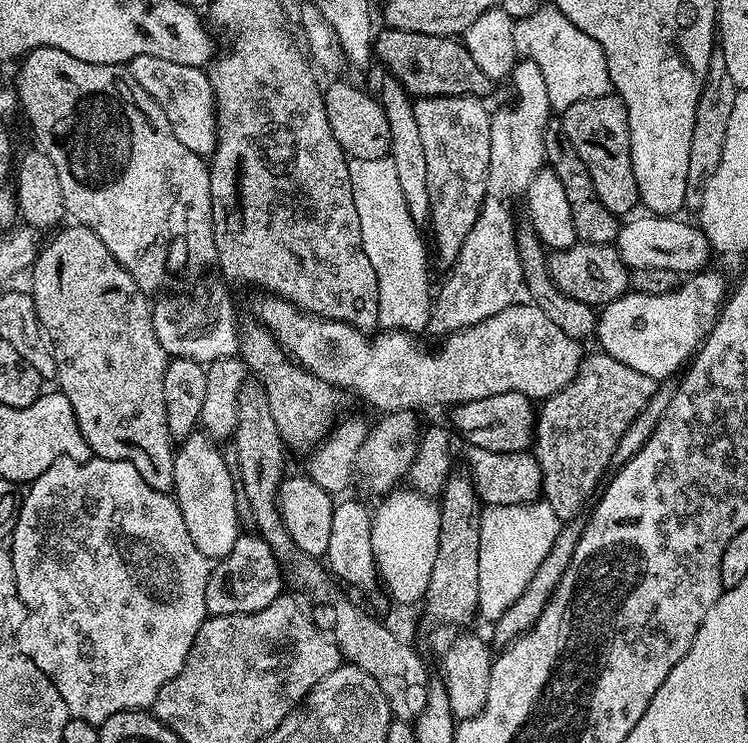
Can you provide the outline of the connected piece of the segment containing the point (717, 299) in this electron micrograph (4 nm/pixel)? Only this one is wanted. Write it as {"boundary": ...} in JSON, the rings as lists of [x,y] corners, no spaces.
{"boundary":[[[701,270],[695,273],[695,275],[693,275],[691,278],[685,279],[683,283],[681,283],[680,287],[676,288],[670,294],[651,296],[650,294],[642,294],[641,292],[632,290],[623,296],[619,296],[614,302],[603,305],[598,312],[596,330],[594,333],[595,339],[600,339],[600,344],[602,347],[604,347],[601,349],[603,349],[607,355],[614,357],[614,359],[616,359],[618,362],[622,362],[626,366],[630,366],[634,370],[638,370],[638,374],[646,374],[649,376],[649,378],[651,378],[651,380],[664,382],[669,378],[672,378],[672,375],[675,377],[677,373],[679,373],[681,369],[683,369],[685,365],[691,361],[694,353],[697,351],[697,349],[699,349],[700,345],[704,343],[708,333],[712,331],[712,327],[715,326],[716,321],[720,318],[720,309],[724,307],[724,301],[726,299],[726,288],[724,292],[724,280],[718,273],[708,271],[709,270]]]}

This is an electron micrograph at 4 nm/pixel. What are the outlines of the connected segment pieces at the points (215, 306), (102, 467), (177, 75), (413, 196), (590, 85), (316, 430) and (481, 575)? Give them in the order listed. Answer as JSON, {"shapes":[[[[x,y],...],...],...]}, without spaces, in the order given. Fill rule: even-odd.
{"shapes":[[[[212,288],[209,292],[200,292],[197,296],[164,296],[161,295],[160,301],[153,303],[151,305],[152,309],[152,325],[154,326],[154,334],[158,334],[158,342],[162,342],[162,350],[168,352],[169,357],[181,356],[182,358],[190,358],[191,360],[197,360],[199,364],[205,366],[212,363],[214,360],[227,360],[229,358],[235,357],[236,352],[240,348],[240,336],[236,333],[236,308],[232,305],[232,296],[224,288]]],[[[64,456],[55,460],[38,479],[27,485],[20,506],[20,518],[10,537],[10,555],[18,594],[28,611],[18,632],[20,648],[34,662],[34,666],[38,666],[38,670],[45,672],[56,683],[56,689],[68,707],[69,717],[84,719],[99,726],[106,722],[106,718],[119,712],[151,709],[152,703],[158,698],[158,690],[162,690],[162,686],[166,686],[166,682],[170,682],[170,678],[182,670],[198,630],[209,617],[206,610],[206,582],[210,560],[194,546],[176,500],[169,493],[151,488],[146,478],[142,478],[140,471],[130,462],[99,458],[78,461]]],[[[138,55],[128,66],[140,86],[160,106],[182,146],[202,157],[210,156],[216,148],[216,96],[211,75],[204,69],[185,66],[154,55]]],[[[387,78],[380,84],[378,99],[383,105],[391,136],[390,155],[398,170],[398,182],[402,182],[402,198],[410,210],[410,218],[418,226],[429,223],[432,215],[426,186],[426,149],[422,146],[422,134],[418,134],[418,122],[414,118],[414,100],[395,78]]],[[[541,6],[528,16],[521,16],[515,21],[513,26],[514,46],[521,57],[532,60],[538,70],[542,70],[542,78],[546,78],[546,94],[550,98],[550,106],[557,113],[562,114],[574,102],[585,100],[586,98],[598,98],[609,95],[612,88],[612,79],[608,73],[608,63],[606,54],[590,34],[578,30],[570,18],[566,18],[555,6]]],[[[283,351],[260,352],[256,356],[256,368],[261,372],[265,388],[268,391],[270,412],[278,426],[285,445],[296,452],[311,453],[327,439],[341,415],[340,403],[345,393],[333,384],[311,376],[308,371],[295,362],[290,362]]],[[[547,502],[535,504],[511,504],[498,506],[493,504],[485,507],[480,513],[480,545],[478,546],[478,590],[479,619],[495,622],[502,618],[502,614],[517,602],[518,596],[526,590],[527,583],[534,576],[535,570],[542,564],[550,546],[554,546],[554,538],[558,538],[562,522],[554,514],[554,510]]]]}

